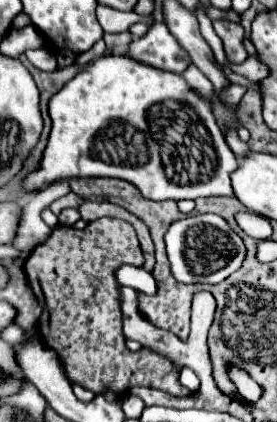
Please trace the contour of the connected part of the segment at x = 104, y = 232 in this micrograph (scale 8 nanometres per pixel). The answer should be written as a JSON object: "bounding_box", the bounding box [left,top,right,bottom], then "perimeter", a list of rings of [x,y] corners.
{"bounding_box":[24,217,158,397],"perimeter":[[[104,217],[82,230],[54,227],[50,239],[34,247],[24,263],[30,287],[34,289],[32,281],[38,281],[44,293],[46,307],[36,325],[42,341],[64,359],[70,381],[94,393],[112,391],[120,397],[138,385],[158,389],[158,375],[154,379],[154,371],[146,371],[146,359],[126,349],[120,325],[120,283],[116,281],[116,269],[126,263],[140,267],[138,261],[142,261],[142,251],[134,227],[126,221]]]}

